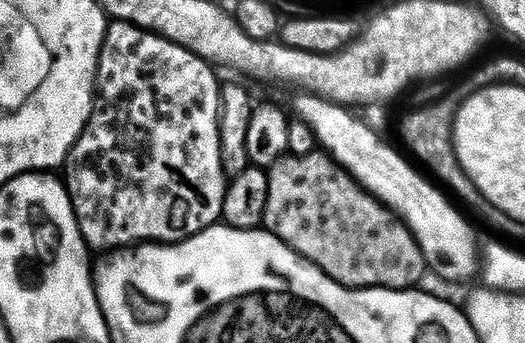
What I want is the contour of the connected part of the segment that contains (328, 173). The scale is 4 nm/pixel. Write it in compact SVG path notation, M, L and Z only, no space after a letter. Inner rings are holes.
M325 151L306 152L303 156L294 156L295 154L287 154L281 156L279 160L273 164L268 170L268 210L266 211L265 231L271 232L276 238L280 238L292 250L296 250L302 255L303 260L309 260L311 264L315 264L322 272L327 272L336 283L343 284L346 288L396 288L399 290L410 290L422 280L422 275L428 272L428 265L422 247L418 245L418 239L410 231L409 224L402 219L399 213L389 209L377 196L370 195L333 156Z

